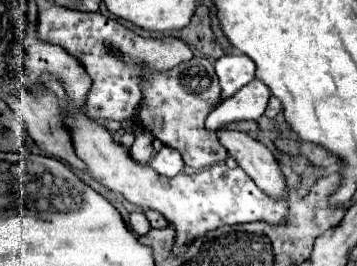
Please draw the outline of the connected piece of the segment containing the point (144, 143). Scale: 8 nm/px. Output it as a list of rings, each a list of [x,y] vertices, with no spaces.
[[[144,129],[136,131],[136,141],[134,141],[134,145],[130,147],[130,155],[132,155],[136,161],[140,161],[140,163],[148,163],[148,159],[150,159],[152,153],[154,153],[152,141],[154,141],[154,137],[152,137],[150,131],[144,131]]]

